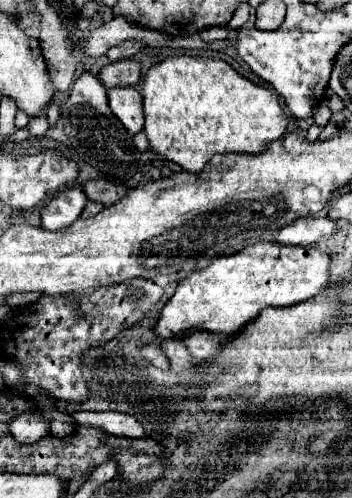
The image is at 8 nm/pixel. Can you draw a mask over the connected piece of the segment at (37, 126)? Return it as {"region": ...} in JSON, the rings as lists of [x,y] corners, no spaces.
{"region":[[[40,115],[40,117],[32,117],[30,123],[28,123],[28,127],[30,127],[30,135],[32,135],[32,137],[40,137],[40,135],[44,135],[44,133],[50,129],[48,119],[46,119],[44,115]]]}

